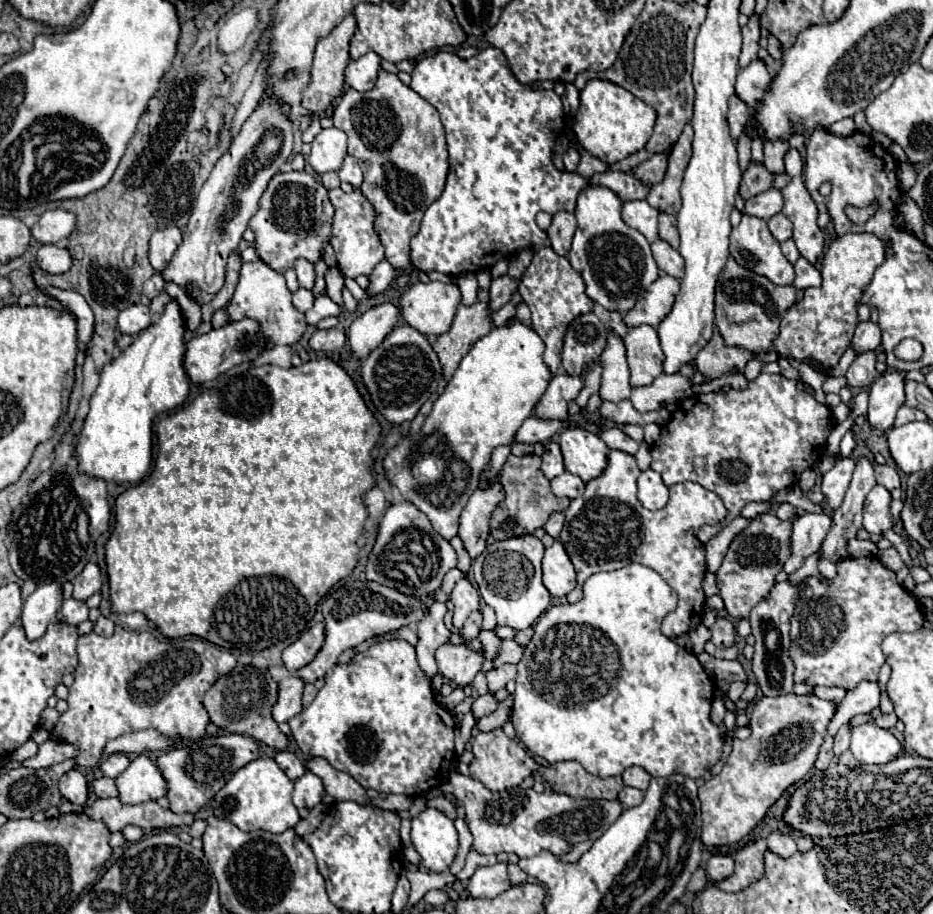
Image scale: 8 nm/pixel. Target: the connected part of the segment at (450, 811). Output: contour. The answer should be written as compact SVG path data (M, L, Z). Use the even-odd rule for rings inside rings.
M436 797L436 799L430 799L428 801L428 807L434 807L434 809L438 809L438 811L442 811L446 817L450 817L450 819L456 819L458 815L456 815L456 807L446 799L446 797Z

